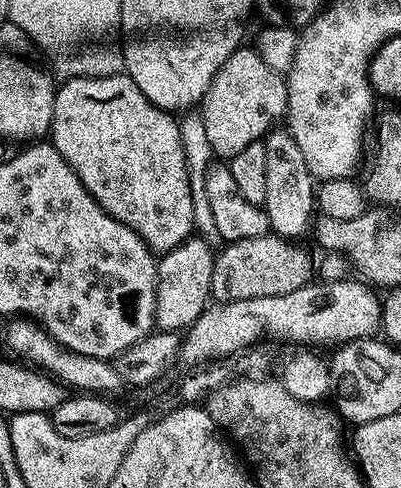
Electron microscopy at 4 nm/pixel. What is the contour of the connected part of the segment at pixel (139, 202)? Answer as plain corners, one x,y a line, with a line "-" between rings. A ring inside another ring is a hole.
94,74
95,76
75,76
72,80
60,83
55,90
55,105
53,106
53,118
49,129
50,143
59,151
61,158
77,174
77,178
83,184
87,193
99,203
107,215
114,220
119,220
126,228
134,232
147,244
152,253
167,252
178,249
184,240
188,239
196,231
193,198
191,197
190,182
188,180
186,156
183,153
182,136
179,133
180,121
174,120
172,113
165,108
159,108
153,103
126,74

